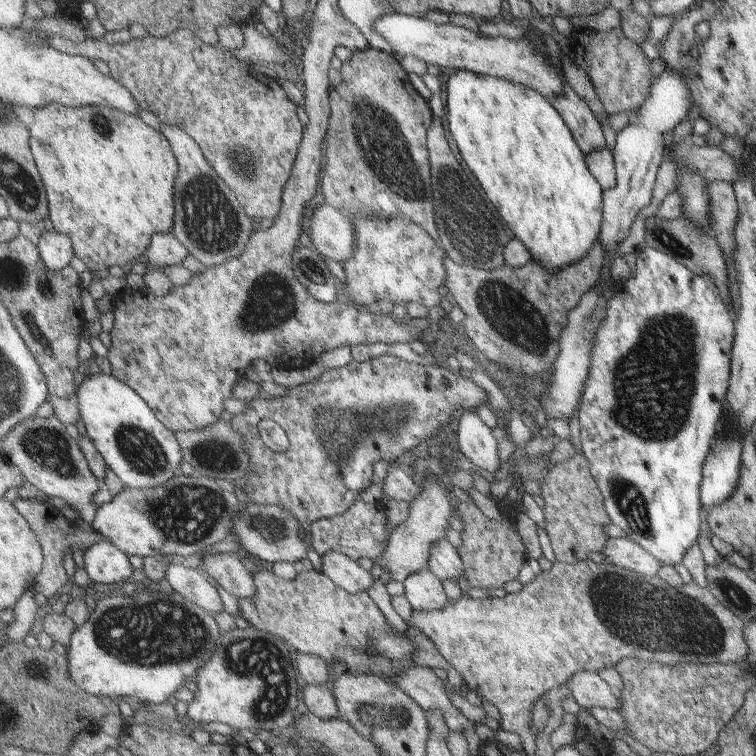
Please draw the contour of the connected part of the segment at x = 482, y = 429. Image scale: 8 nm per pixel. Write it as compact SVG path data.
M462 412L457 421L457 452L485 472L499 468L497 457L497 434L485 426L475 412Z

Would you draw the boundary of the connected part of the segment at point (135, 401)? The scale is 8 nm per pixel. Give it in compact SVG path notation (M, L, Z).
M97 370L80 379L77 398L86 434L125 486L138 489L160 487L181 474L179 466L184 454L176 432L156 415L156 411L128 383L114 374Z

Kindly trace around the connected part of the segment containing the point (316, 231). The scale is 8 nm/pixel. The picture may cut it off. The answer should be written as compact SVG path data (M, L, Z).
M321 203L310 218L307 228L307 243L332 261L348 259L352 255L354 238L349 216L329 203Z

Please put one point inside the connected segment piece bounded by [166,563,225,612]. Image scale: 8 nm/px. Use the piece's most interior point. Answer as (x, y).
(190, 583)

